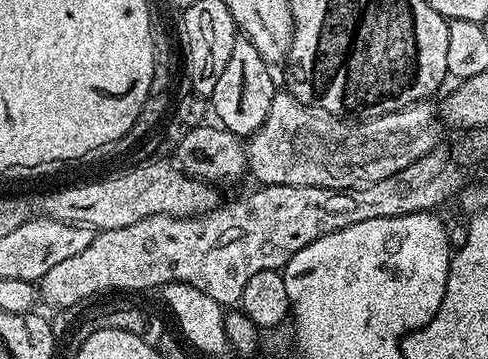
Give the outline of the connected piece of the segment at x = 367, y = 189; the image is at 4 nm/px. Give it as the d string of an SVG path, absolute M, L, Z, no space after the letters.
M435 150L424 158L412 162L412 166L404 166L404 170L398 171L397 174L392 174L380 182L365 184L362 188L317 188L316 186L276 186L275 184L258 186L255 187L255 192L250 192L247 196L242 196L239 200L232 201L231 204L223 203L221 206L215 208L214 211L200 216L149 216L148 218L140 218L140 222L132 222L132 226L120 226L120 230L101 230L94 235L92 242L88 242L88 247L85 250L80 250L80 254L76 254L73 258L67 258L66 261L52 266L52 270L48 270L48 274L44 274L42 279L37 281L36 288L40 293L41 303L43 300L44 303L51 304L54 308L70 308L73 304L78 304L81 300L88 299L89 296L100 295L105 288L127 288L130 292L142 292L145 288L155 288L155 290L158 290L167 284L196 286L196 290L201 290L204 294L208 294L208 298L216 298L218 304L234 306L241 301L244 294L244 286L253 276L260 274L260 270L285 269L287 262L297 252L304 250L304 246L316 242L316 238L324 238L324 234L332 234L336 230L344 230L348 226L356 226L356 222L368 222L368 218L396 218L397 216L412 214L413 212L429 212L437 209L437 204L444 203L449 196L455 195L457 197L460 192L458 187L461 184L462 176L458 173L457 166L442 153L442 150Z

